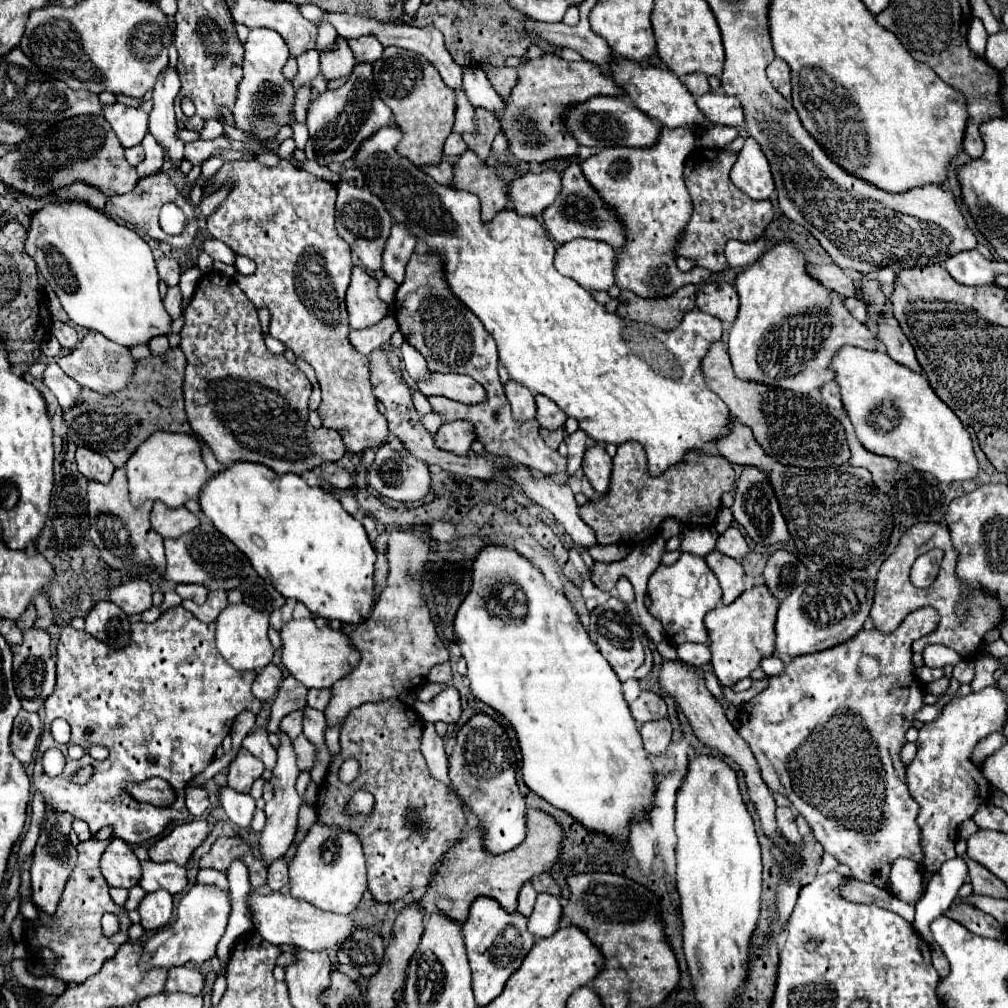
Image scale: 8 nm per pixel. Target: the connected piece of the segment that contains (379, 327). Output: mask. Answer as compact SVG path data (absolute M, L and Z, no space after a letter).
M387 315L383 317L377 325L369 327L369 329L361 329L361 331L349 331L349 343L363 355L369 355L369 351L383 347L385 343L389 343L391 335L397 331L397 321L395 317Z

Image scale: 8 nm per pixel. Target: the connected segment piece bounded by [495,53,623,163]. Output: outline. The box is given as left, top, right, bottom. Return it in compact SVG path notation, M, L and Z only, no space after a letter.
M545 53L539 59L531 59L517 71L517 83L511 95L503 101L505 111L495 113L501 123L501 133L507 137L509 151L517 161L545 163L553 159L577 159L579 143L565 131L561 115L569 103L581 103L593 95L621 95L621 87L611 79L609 71L595 63L579 61L571 63L557 55Z

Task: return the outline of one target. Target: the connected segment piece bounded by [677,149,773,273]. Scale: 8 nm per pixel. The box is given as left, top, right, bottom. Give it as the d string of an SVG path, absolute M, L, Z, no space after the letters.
M695 149L685 163L685 183L695 207L685 237L681 239L681 245L677 249L677 255L695 259L699 267L705 267L713 273L721 273L729 267L723 255L727 241L731 239L737 239L741 243L757 241L767 223L773 219L773 207L769 201L753 201L731 183L729 171L735 159L737 155L727 153L723 149L713 151L713 155L709 153L709 149Z

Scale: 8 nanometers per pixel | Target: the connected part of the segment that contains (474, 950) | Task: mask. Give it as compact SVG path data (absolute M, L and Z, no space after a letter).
M479 897L473 901L469 919L463 925L463 939L473 973L475 1003L479 1007L485 1007L497 995L501 995L507 979L521 967L523 959L535 943L535 937L527 931L527 917L519 913L507 913L503 907L499 907L497 901L489 897Z

